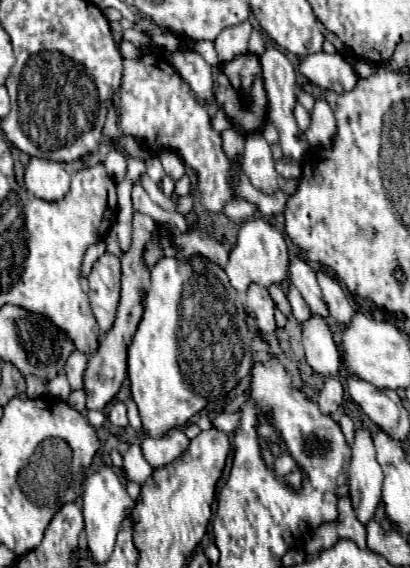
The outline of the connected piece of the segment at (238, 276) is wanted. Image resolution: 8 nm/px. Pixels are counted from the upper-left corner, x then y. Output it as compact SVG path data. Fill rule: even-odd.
M260 217L246 221L240 227L236 247L230 251L230 259L224 269L230 277L232 287L238 293L246 293L250 283L258 283L262 287L270 287L272 283L282 283L288 275L288 247L282 233Z

